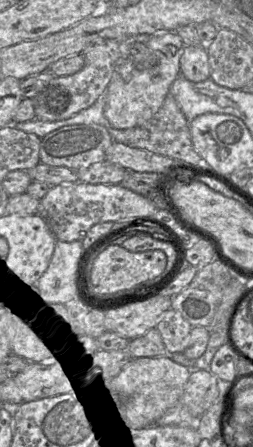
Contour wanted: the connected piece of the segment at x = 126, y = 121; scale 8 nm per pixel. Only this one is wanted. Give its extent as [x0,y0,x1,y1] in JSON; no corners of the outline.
[104,32,185,129]

